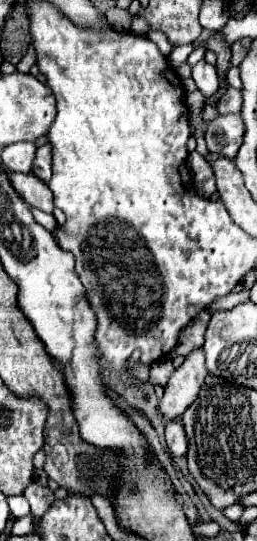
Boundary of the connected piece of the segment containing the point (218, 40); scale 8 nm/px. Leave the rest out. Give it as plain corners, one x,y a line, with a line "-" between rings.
215,33
209,39
202,42
199,46
206,46
207,50
211,50
217,55
217,74
219,81
224,81
231,59
231,49
224,42
224,37
221,34

